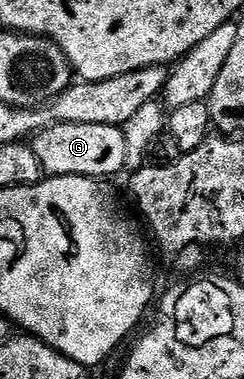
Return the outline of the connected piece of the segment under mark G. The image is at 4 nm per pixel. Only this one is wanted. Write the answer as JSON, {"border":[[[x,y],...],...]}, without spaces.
{"border":[[[59,123],[47,127],[43,132],[32,138],[31,144],[35,155],[39,155],[42,170],[51,177],[100,177],[113,179],[116,173],[126,172],[127,169],[127,139],[122,126],[107,123]]]}

